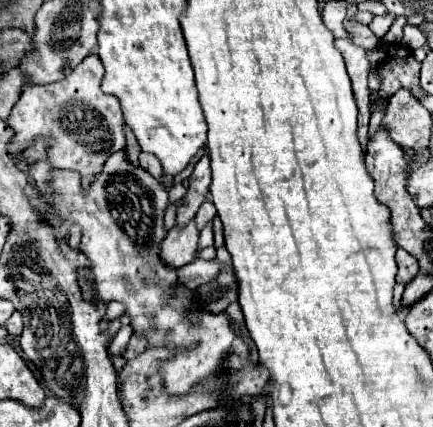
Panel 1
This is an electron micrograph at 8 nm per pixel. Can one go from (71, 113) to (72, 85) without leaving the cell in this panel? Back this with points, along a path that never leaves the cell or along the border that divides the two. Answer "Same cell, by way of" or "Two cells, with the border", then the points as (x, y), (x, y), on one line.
Same cell, by way of (70, 99)

